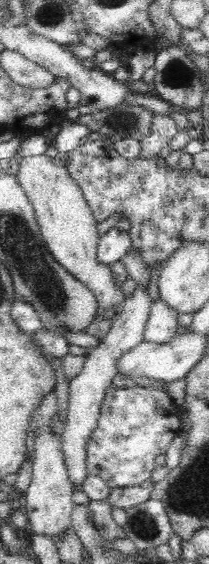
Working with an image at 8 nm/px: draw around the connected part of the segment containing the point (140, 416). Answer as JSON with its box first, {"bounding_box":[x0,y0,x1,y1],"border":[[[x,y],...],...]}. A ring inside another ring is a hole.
{"bounding_box":[86,386,183,488],"border":[[[132,386],[107,388],[102,401],[98,426],[86,444],[88,475],[102,478],[114,488],[130,488],[147,482],[156,470],[156,458],[165,455],[174,438],[183,435],[183,409],[162,389]]]}

